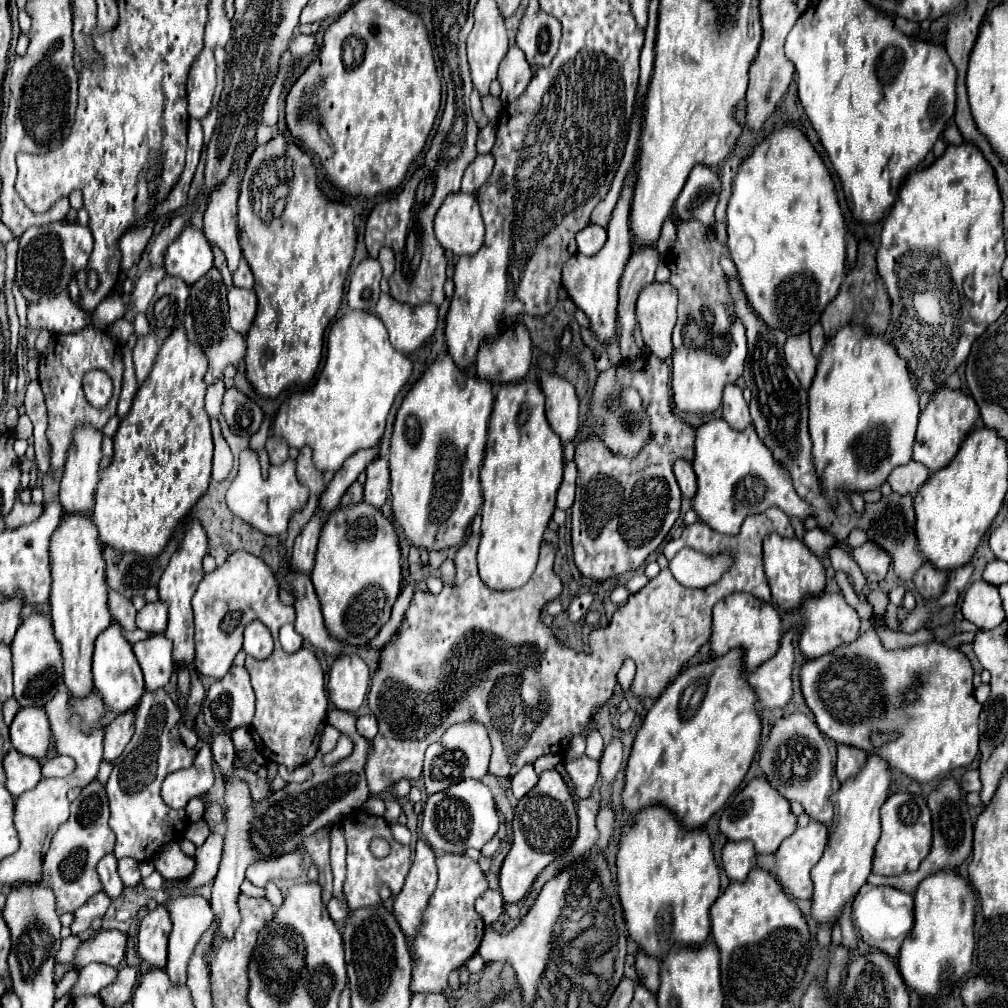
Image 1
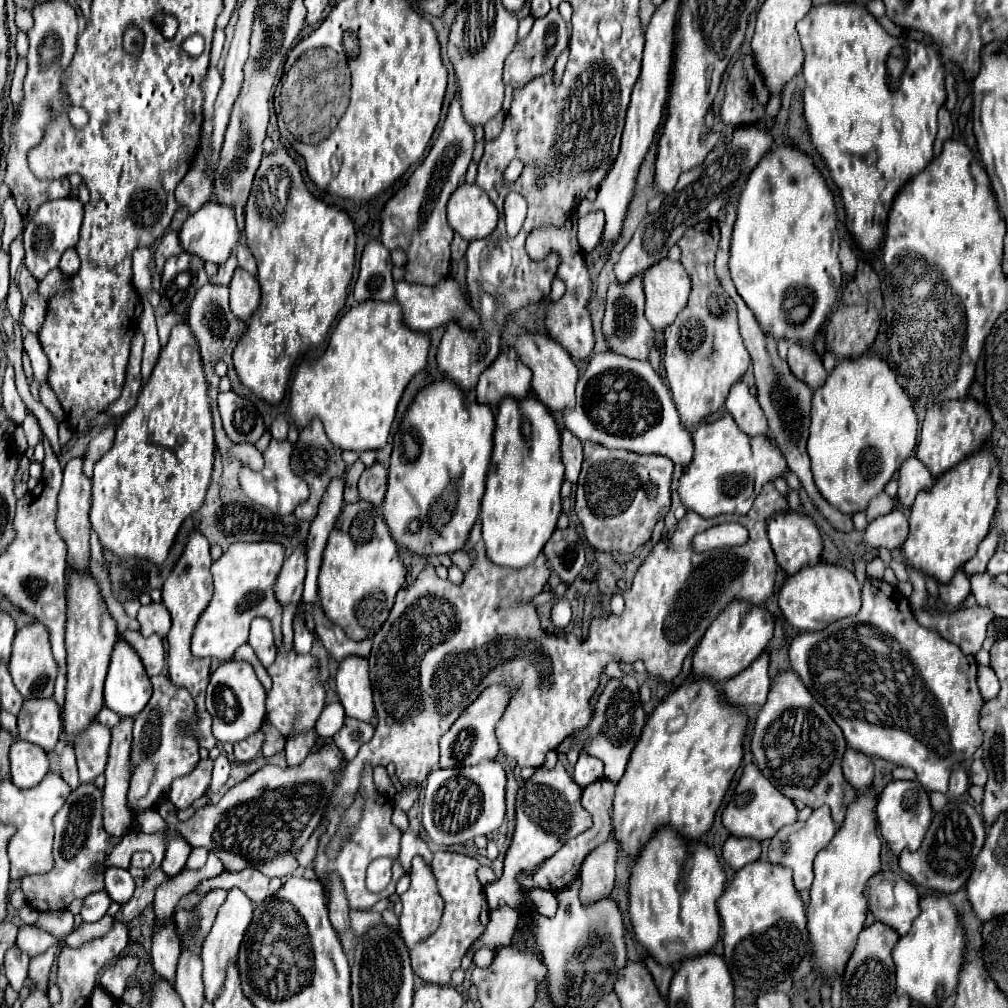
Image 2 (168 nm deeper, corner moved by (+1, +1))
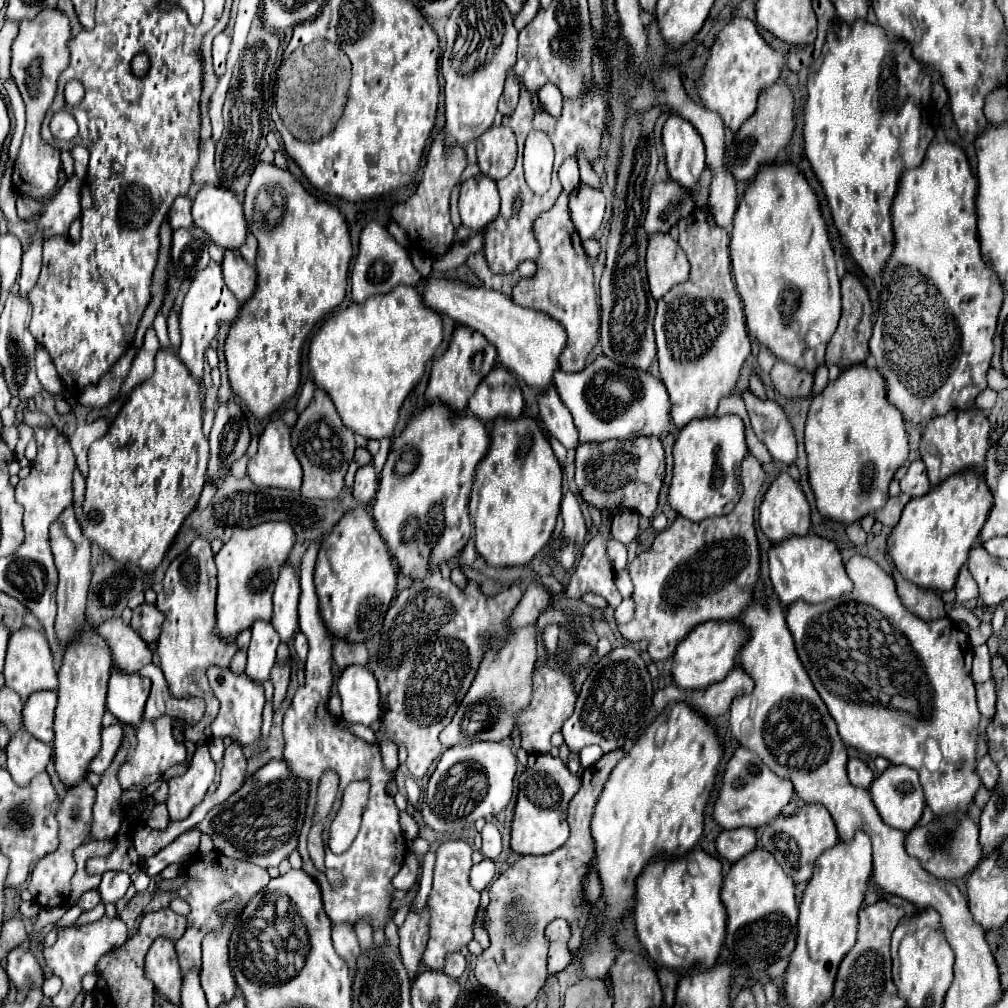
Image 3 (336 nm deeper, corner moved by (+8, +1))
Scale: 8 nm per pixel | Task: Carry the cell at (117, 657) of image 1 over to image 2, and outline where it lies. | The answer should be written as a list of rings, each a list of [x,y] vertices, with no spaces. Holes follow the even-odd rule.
[[[123,639],[113,647],[103,695],[105,707],[121,717],[135,717],[152,695],[150,678],[139,655],[135,655],[135,649]]]

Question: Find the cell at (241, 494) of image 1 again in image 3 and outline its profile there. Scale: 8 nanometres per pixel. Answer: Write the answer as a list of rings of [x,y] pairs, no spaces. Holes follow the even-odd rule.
[[[270,421],[260,435],[260,447],[258,453],[248,461],[248,477],[258,487],[280,487],[280,489],[300,489],[302,485],[302,467],[300,461],[294,455],[292,443],[290,443],[290,427],[282,421]]]

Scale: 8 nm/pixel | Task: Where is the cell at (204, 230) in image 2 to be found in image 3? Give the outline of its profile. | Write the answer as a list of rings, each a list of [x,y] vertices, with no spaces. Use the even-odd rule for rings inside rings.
[[[202,185],[192,205],[194,225],[208,231],[210,239],[220,247],[240,247],[246,241],[248,225],[242,201],[226,187]]]

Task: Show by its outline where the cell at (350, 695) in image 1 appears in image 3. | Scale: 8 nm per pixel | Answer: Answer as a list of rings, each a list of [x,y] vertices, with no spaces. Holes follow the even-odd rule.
[[[346,667],[338,681],[338,693],[342,697],[342,717],[348,723],[372,725],[380,717],[380,693],[368,667]]]

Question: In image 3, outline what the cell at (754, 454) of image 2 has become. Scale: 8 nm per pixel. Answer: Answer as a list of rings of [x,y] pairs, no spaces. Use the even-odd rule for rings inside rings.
[[[738,415],[692,419],[680,429],[674,443],[674,477],[668,489],[670,507],[692,521],[726,515],[726,507],[738,499],[738,467],[746,451],[744,423]]]

